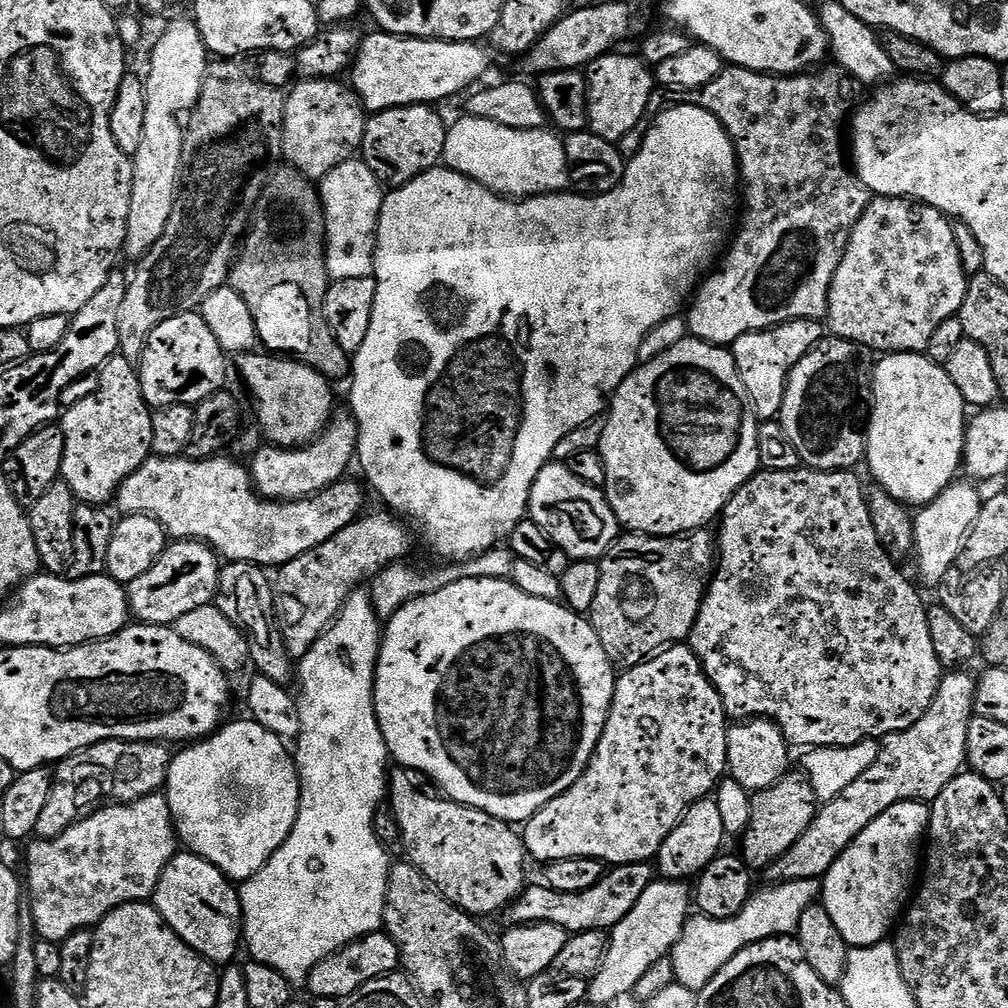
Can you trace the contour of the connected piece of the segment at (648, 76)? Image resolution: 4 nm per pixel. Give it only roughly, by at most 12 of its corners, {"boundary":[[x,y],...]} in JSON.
{"boundary":[[639,55],[587,65],[588,128],[618,142],[649,115]]}

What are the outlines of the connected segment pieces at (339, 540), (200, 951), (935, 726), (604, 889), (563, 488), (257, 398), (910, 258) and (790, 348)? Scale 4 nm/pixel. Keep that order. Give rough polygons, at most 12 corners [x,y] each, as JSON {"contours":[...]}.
{"contours":[[[361,515],[281,564],[272,603],[303,660],[364,579],[403,561],[395,515]],[[181,851],[154,907],[198,955],[227,966],[242,948],[239,891]],[[949,671],[912,728],[819,805],[769,881],[820,880],[874,818],[968,758],[977,682]],[[618,864],[590,890],[537,882],[507,905],[508,924],[569,934],[618,926],[654,879]],[[564,462],[540,471],[527,515],[572,560],[622,532],[608,497]],[[240,360],[269,445],[302,448],[334,415],[333,385],[297,360]],[[869,199],[830,286],[831,335],[923,353],[970,277],[919,200]],[[791,320],[730,346],[757,421],[782,410],[788,375],[822,339]]]}

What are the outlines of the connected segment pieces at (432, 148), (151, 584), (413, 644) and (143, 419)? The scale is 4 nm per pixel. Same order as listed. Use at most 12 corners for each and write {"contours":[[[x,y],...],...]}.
{"contours":[[[435,107],[367,117],[362,159],[401,188],[445,159]],[[169,543],[127,585],[131,615],[175,625],[212,604],[221,557]],[[466,578],[383,625],[388,755],[520,826],[617,675],[591,619]],[[137,365],[63,409],[63,483],[104,506],[153,455]]]}

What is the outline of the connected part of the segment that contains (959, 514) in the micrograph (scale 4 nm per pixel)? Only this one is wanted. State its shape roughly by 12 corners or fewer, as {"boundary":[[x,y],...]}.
{"boundary":[[957,479],[915,513],[914,561],[942,583],[957,567],[982,495]]}

